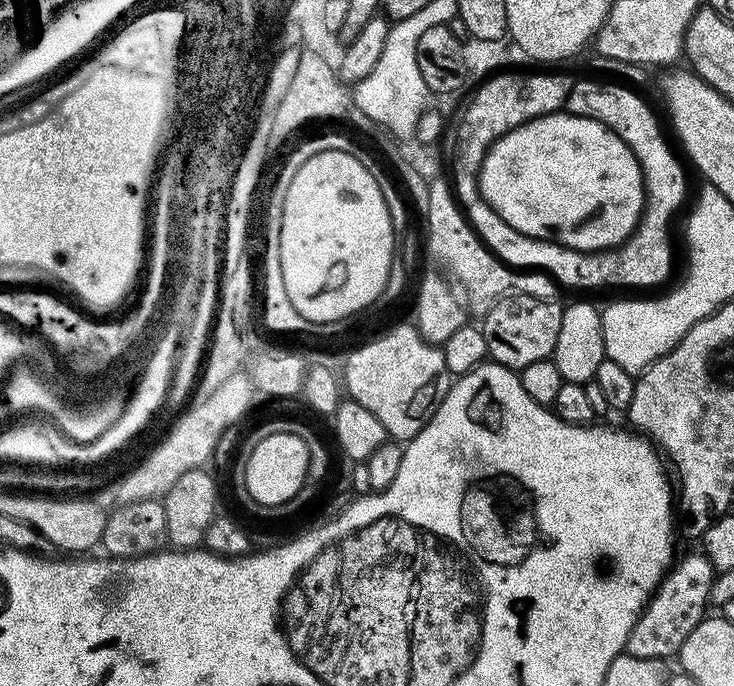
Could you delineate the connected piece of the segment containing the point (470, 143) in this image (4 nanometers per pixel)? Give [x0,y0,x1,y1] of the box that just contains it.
[450,72,574,216]

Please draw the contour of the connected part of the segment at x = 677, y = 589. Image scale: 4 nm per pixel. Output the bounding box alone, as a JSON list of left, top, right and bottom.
[627,551,714,661]

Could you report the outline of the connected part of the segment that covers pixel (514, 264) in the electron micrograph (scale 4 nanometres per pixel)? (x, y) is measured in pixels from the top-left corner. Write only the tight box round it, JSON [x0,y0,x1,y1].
[506,184,690,288]

